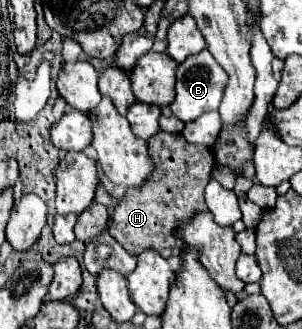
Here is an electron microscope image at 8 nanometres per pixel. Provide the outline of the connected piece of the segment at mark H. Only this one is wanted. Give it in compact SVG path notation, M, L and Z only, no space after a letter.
M157 132L147 140L155 170L139 190L129 188L117 204L109 224L109 234L131 254L137 256L147 248L157 250L163 258L181 254L181 238L177 236L181 222L189 222L195 214L207 212L203 190L211 178L215 156L207 146L189 144L181 134Z

